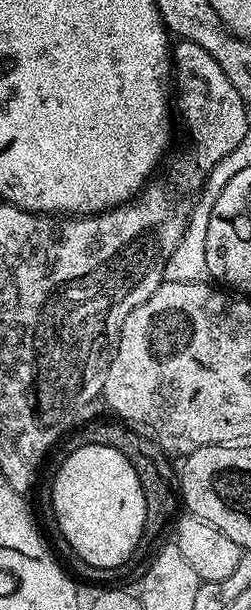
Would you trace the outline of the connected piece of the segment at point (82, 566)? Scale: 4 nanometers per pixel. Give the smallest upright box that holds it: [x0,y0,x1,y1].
[59,420,179,587]

